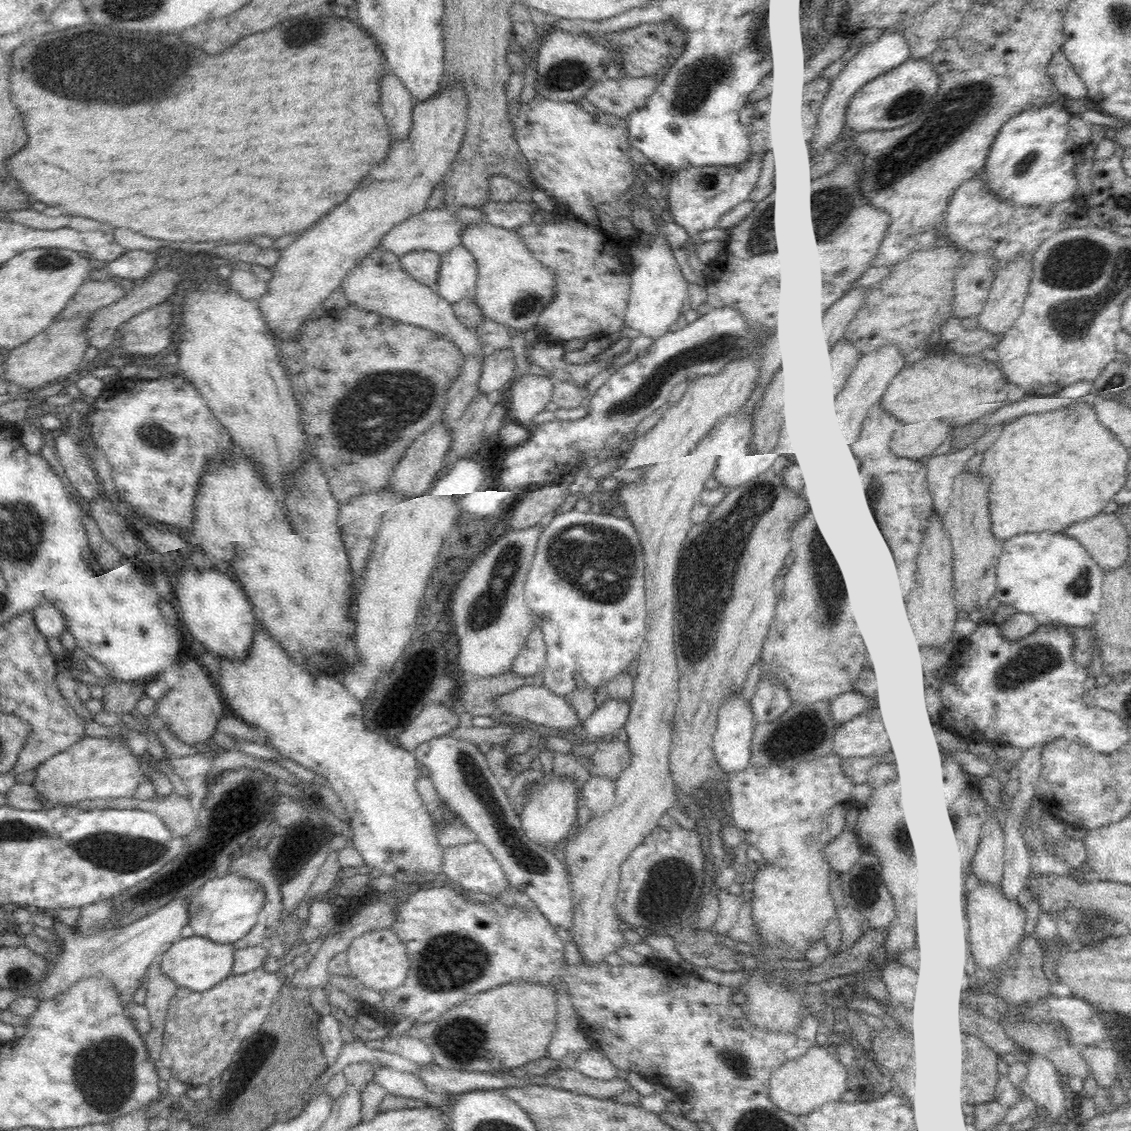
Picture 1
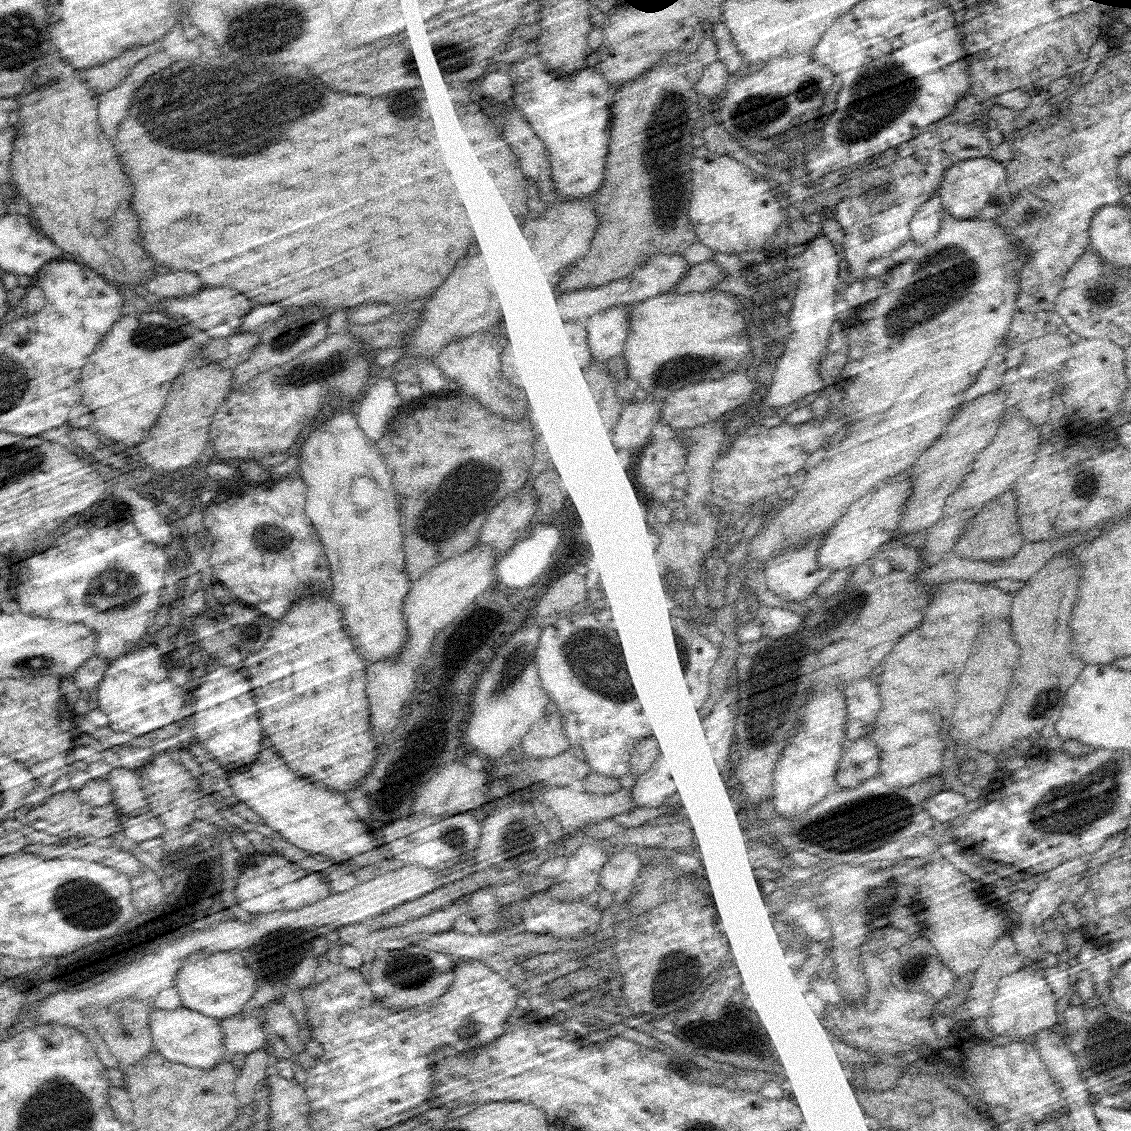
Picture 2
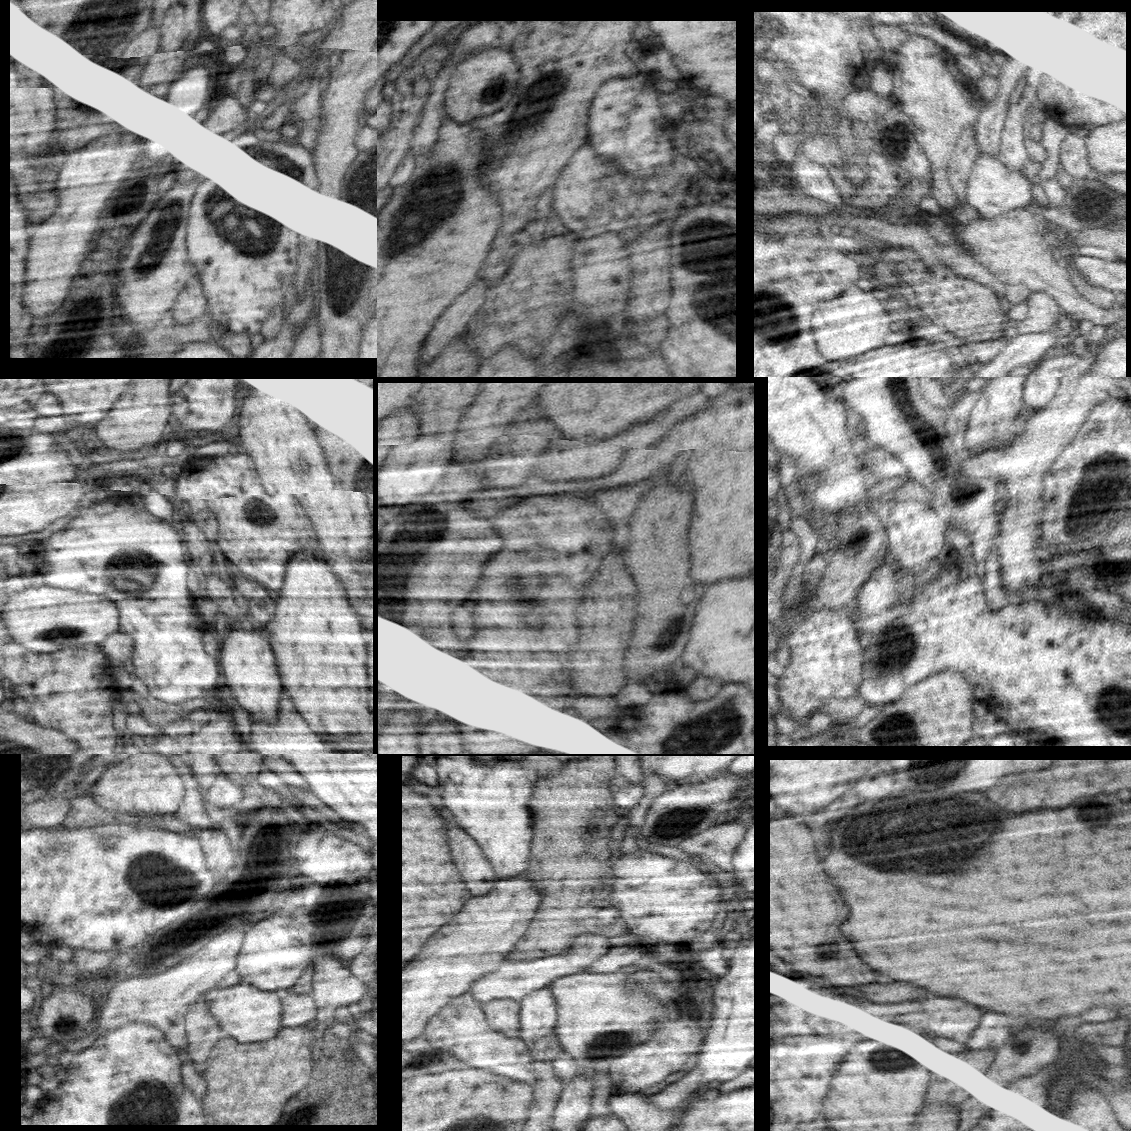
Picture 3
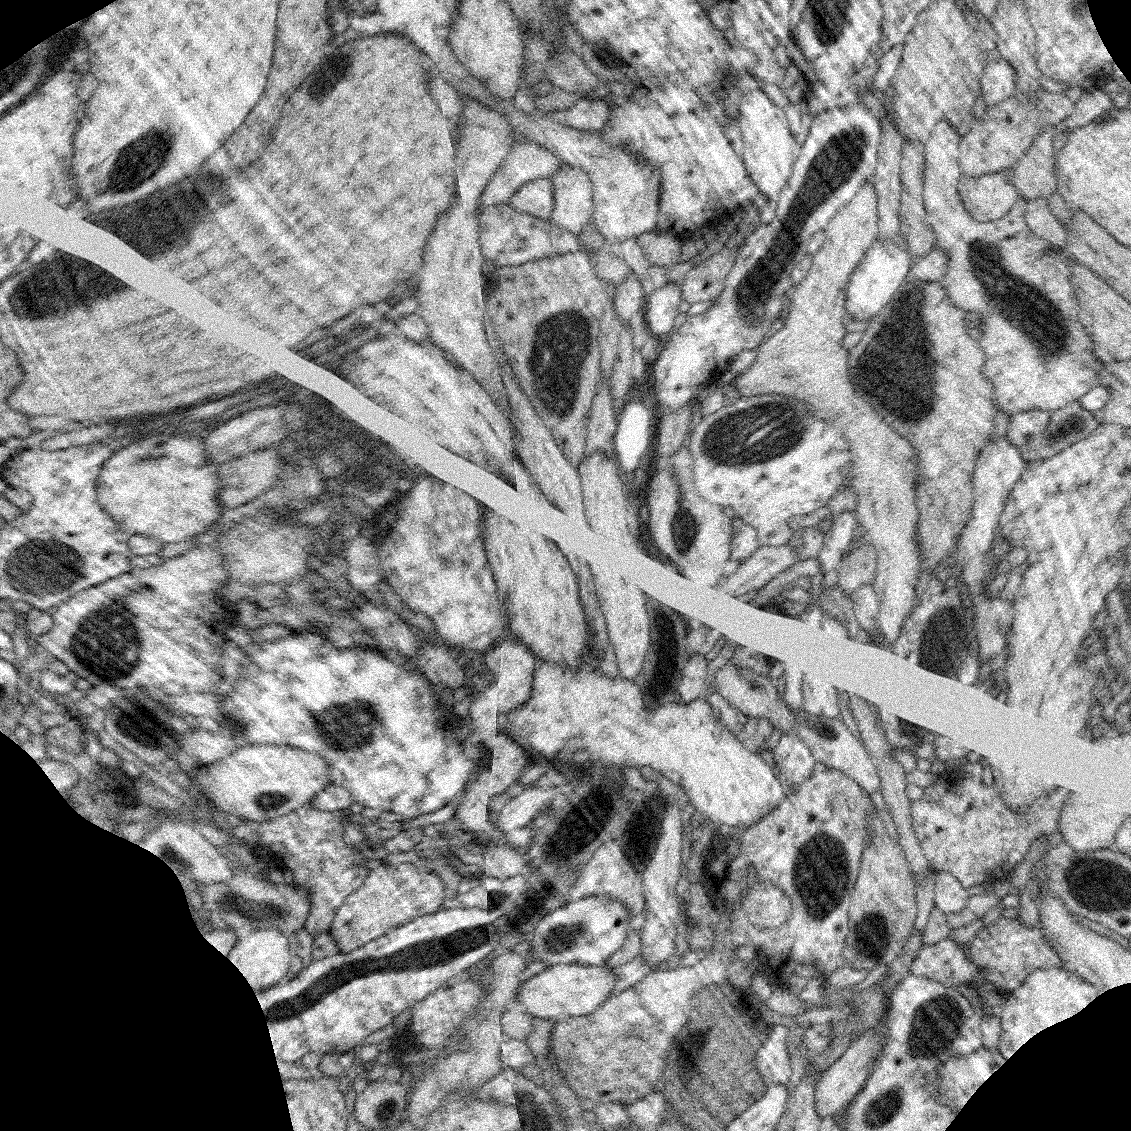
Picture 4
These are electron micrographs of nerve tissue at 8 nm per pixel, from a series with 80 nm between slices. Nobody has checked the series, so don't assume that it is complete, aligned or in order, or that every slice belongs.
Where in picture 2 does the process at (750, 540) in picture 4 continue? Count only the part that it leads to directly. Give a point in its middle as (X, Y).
(547, 739)

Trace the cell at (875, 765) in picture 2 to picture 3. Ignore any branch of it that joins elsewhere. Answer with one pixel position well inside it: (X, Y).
(440, 745)

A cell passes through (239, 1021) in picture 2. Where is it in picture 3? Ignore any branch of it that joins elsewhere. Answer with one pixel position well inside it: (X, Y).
(296, 1010)

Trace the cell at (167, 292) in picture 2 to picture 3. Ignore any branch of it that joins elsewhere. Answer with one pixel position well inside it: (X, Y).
(890, 994)

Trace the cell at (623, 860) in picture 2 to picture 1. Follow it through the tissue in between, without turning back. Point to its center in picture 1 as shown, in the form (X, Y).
(598, 793)

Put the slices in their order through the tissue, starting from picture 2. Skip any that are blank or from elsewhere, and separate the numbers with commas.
2, 3, 1, 4

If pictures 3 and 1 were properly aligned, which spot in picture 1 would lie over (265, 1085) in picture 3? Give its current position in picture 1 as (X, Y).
(222, 1030)

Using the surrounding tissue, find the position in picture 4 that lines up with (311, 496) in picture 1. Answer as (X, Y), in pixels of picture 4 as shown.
(555, 472)

